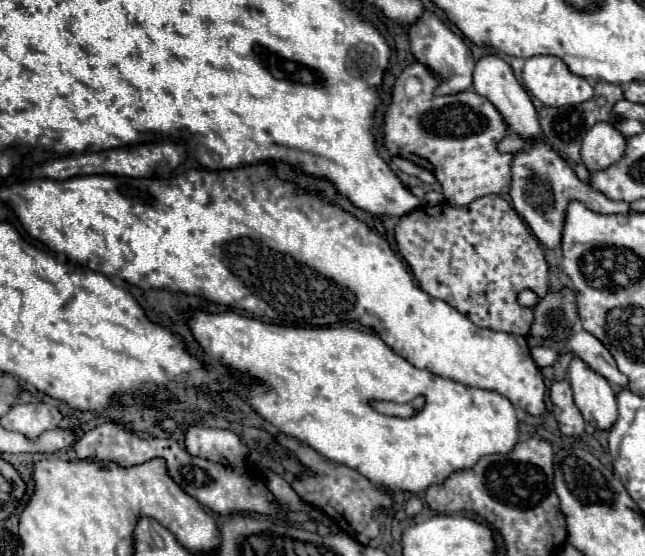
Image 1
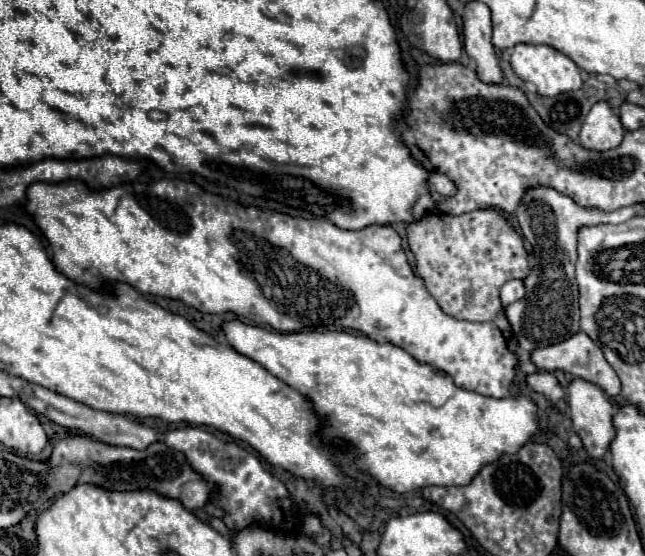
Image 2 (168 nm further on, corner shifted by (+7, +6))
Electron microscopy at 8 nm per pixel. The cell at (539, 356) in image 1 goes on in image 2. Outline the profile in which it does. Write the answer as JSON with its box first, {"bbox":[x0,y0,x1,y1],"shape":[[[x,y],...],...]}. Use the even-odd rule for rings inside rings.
{"bbox":[532,332,620,396],"shape":[[[578,332],[578,334],[574,334],[572,338],[568,338],[564,342],[546,346],[544,350],[534,350],[532,352],[532,362],[540,370],[548,370],[548,372],[552,372],[552,370],[564,370],[564,372],[572,374],[574,378],[582,378],[586,382],[592,382],[598,388],[602,388],[606,396],[618,396],[620,394],[620,380],[618,380],[616,372],[612,370],[612,366],[608,366],[602,350],[584,332]]]}

